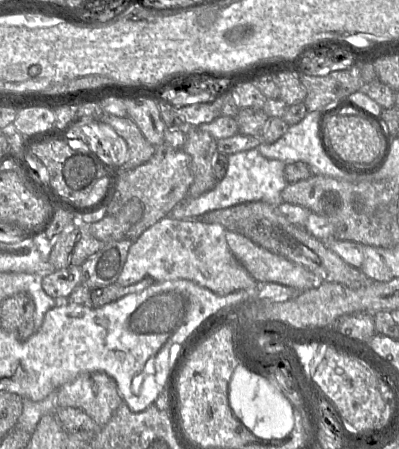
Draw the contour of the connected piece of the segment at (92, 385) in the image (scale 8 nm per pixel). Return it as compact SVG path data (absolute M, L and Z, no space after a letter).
M105 372L81 374L56 391L57 408L81 409L99 426L105 426L122 403L116 381Z

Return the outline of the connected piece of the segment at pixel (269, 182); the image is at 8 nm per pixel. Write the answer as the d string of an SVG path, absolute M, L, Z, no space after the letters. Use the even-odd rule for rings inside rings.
M257 148L229 155L227 171L222 180L218 181L212 190L195 199L185 198L168 216L177 220L197 218L214 210L256 201L278 206L282 203L281 192L288 184L284 176L284 168L284 162L264 157Z

